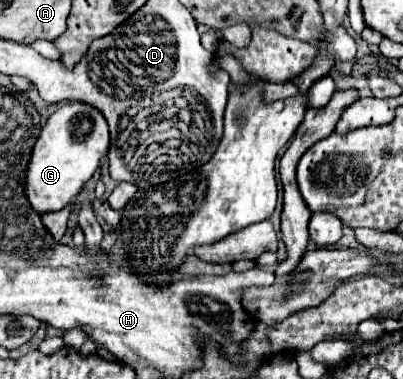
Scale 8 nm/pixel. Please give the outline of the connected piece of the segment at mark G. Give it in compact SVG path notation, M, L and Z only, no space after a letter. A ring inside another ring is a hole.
M64 103L54 111L42 127L28 161L24 191L32 209L42 215L70 205L82 191L82 185L100 167L100 159L108 155L108 145L108 123L94 107L86 103Z

